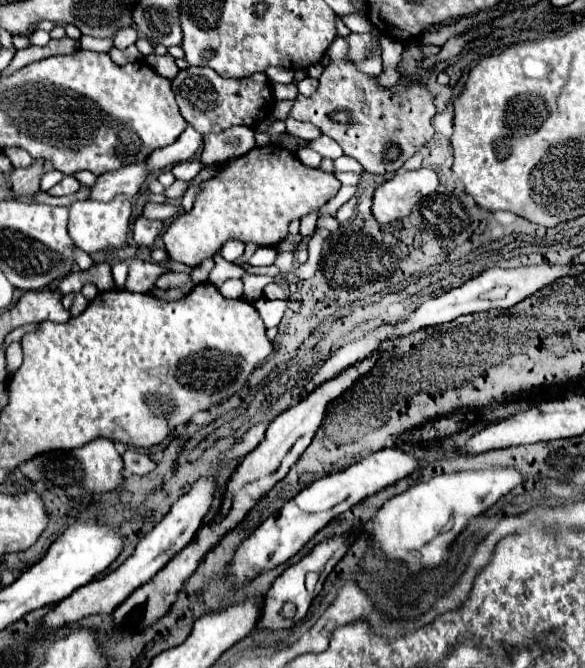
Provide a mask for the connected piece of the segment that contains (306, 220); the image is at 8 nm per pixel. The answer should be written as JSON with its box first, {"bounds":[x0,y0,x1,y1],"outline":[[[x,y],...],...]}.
{"bounds":[299,210,318,236],"outline":[[[318,210],[311,212],[310,214],[306,215],[300,221],[300,230],[299,233],[303,236],[311,236],[316,229],[316,222],[318,219]]]}

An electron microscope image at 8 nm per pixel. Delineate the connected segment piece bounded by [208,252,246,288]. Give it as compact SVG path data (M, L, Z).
M219 252L216 253L213 259L216 266L214 266L210 272L208 280L218 288L226 280L232 278L241 279L246 274L246 271L239 265L237 266L234 263L230 263L224 260L220 256Z

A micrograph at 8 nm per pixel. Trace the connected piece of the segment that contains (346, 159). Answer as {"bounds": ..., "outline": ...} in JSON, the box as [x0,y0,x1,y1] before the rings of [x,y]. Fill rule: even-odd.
{"bounds":[334,156,362,172],"outline":[[[340,156],[338,160],[334,160],[334,170],[336,172],[362,172],[362,164],[350,156]]]}

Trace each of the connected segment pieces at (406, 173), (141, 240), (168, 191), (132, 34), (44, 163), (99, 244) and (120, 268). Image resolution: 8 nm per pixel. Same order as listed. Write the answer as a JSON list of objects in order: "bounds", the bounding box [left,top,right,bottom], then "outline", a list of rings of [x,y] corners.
[{"bounds":[372,168,438,224],"outline":[[[420,168],[420,170],[398,170],[394,174],[394,178],[382,182],[376,186],[374,190],[374,200],[372,200],[372,214],[374,218],[380,222],[380,224],[390,224],[394,220],[400,220],[404,216],[408,216],[412,212],[412,208],[422,200],[426,198],[428,194],[432,194],[434,190],[438,188],[438,176],[434,170],[430,168]]]},{"bounds":[132,218,162,248],"outline":[[[138,218],[134,222],[134,228],[132,228],[132,236],[136,240],[138,246],[146,246],[150,248],[154,238],[162,232],[162,222],[160,220],[146,220],[146,218]]]},{"bounds":[164,180,190,198],"outline":[[[175,180],[172,185],[166,187],[164,196],[166,198],[181,198],[189,185],[190,181]]]},{"bounds":[114,28,136,50],"outline":[[[134,28],[120,30],[120,34],[116,34],[116,38],[114,38],[114,46],[120,48],[120,50],[128,48],[128,46],[134,44],[134,42],[136,42],[136,30],[134,30]]]},{"bounds":[8,160,54,196],"outline":[[[36,160],[30,168],[18,168],[12,170],[8,176],[8,188],[18,196],[32,196],[40,190],[40,176],[44,172],[54,170],[48,160]]]},{"bounds":[68,196,132,254],"outline":[[[116,196],[110,202],[96,202],[96,200],[84,200],[74,202],[70,206],[70,222],[68,232],[78,248],[92,254],[106,248],[122,248],[128,238],[128,222],[130,222],[130,210],[132,204],[126,196]]]},{"bounds":[112,262,128,288],"outline":[[[114,262],[112,264],[114,268],[114,280],[120,288],[124,288],[124,282],[126,282],[126,276],[128,276],[128,264],[126,262]]]}]

